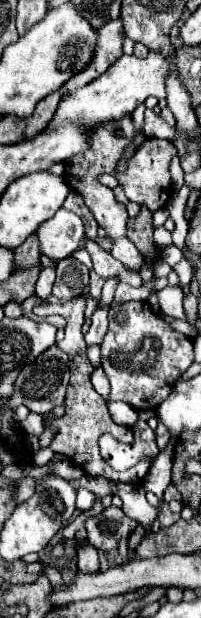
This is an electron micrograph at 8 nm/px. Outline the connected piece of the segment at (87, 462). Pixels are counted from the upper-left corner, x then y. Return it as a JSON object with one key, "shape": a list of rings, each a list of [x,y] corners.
{"shape":[[[84,288],[80,296],[68,300],[62,304],[50,304],[50,302],[39,302],[33,308],[33,312],[38,316],[49,316],[49,314],[61,314],[66,318],[68,326],[66,326],[66,338],[62,342],[58,342],[58,346],[70,356],[70,384],[68,384],[68,392],[66,392],[66,414],[62,418],[56,418],[52,420],[52,426],[58,428],[58,434],[54,436],[50,448],[58,454],[64,454],[66,458],[70,458],[76,466],[80,466],[84,470],[86,476],[90,478],[106,478],[110,482],[124,482],[124,484],[132,484],[132,486],[140,486],[148,474],[148,468],[150,468],[150,460],[148,458],[142,458],[136,466],[132,466],[130,470],[126,472],[116,472],[112,470],[100,456],[100,450],[98,450],[98,438],[102,434],[112,434],[118,442],[126,442],[126,444],[132,444],[134,442],[134,432],[132,428],[128,426],[120,426],[116,424],[110,414],[108,414],[108,408],[106,408],[106,402],[102,400],[102,396],[94,390],[92,382],[90,382],[90,376],[94,372],[88,356],[86,356],[86,344],[84,344],[84,336],[80,332],[82,324],[84,324],[84,308],[86,308],[86,298],[88,298],[88,290],[90,288]]]}

